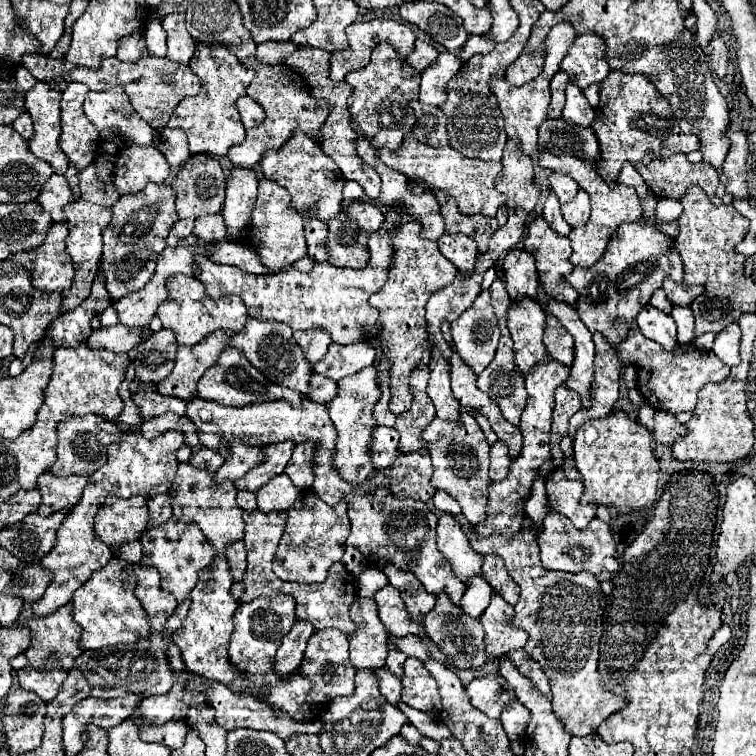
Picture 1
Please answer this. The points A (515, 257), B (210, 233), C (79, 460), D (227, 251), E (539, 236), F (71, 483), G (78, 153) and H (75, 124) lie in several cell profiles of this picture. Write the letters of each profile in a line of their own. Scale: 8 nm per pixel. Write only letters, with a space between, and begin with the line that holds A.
A
B
C
D
E
F
G H

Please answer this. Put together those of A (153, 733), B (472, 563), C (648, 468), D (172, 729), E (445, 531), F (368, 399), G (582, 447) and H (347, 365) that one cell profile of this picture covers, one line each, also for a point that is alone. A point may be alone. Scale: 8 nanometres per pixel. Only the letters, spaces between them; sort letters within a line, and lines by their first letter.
A D
B E
C G
F
H

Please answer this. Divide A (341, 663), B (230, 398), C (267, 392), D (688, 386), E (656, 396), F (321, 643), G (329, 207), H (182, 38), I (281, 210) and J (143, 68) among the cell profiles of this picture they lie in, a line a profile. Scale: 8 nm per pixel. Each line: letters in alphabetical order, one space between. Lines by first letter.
A F
B C
D E
G
H
I
J

